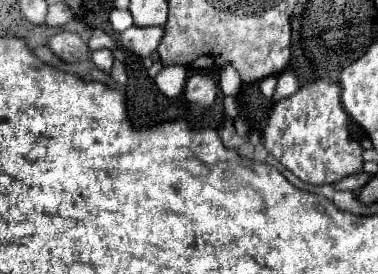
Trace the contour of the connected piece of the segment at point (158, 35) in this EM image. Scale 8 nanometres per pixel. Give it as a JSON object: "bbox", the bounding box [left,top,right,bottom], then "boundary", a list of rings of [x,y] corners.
{"bbox":[88,27,164,57],"boundary":[[[130,27],[130,29],[122,31],[118,37],[110,37],[102,29],[94,29],[88,47],[92,51],[96,51],[96,49],[110,49],[110,51],[124,49],[138,57],[148,57],[150,53],[156,51],[162,37],[164,37],[162,27]]]}

